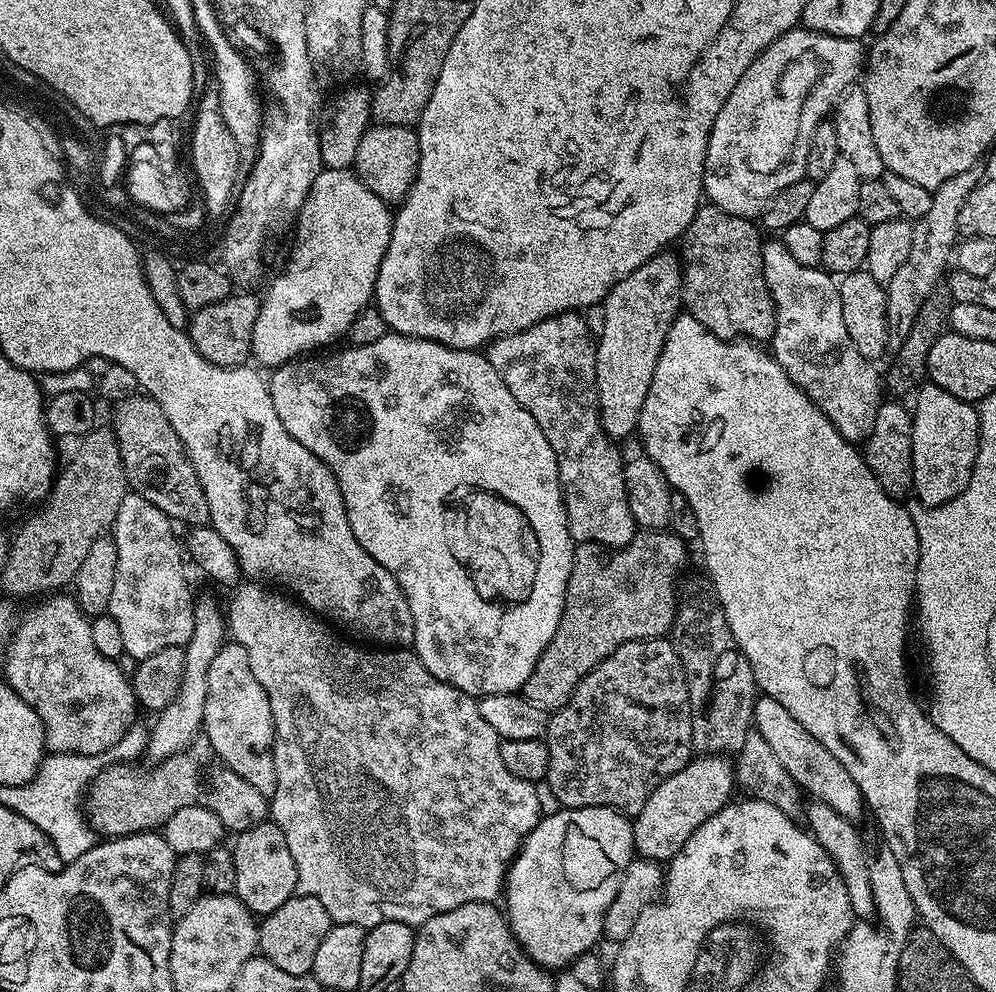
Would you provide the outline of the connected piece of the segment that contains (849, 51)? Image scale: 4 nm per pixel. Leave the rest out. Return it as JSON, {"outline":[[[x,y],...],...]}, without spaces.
{"outline":[[[797,26],[791,28],[786,34],[782,34],[773,42],[767,50],[757,58],[750,66],[750,70],[746,70],[746,74],[742,74],[742,78],[738,78],[738,86],[734,86],[734,90],[730,94],[730,98],[726,98],[726,106],[722,106],[722,110],[718,110],[718,118],[714,118],[714,130],[710,130],[710,142],[706,150],[706,162],[704,163],[704,190],[703,195],[708,196],[715,207],[726,210],[726,214],[734,214],[741,216],[750,221],[755,221],[763,212],[766,205],[770,202],[770,198],[774,198],[774,194],[778,194],[778,190],[786,190],[786,186],[794,186],[794,182],[805,179],[806,176],[806,154],[810,148],[810,138],[814,134],[814,130],[823,120],[835,109],[835,106],[845,92],[853,87],[861,79],[862,73],[866,67],[866,48],[859,39],[851,40],[845,36],[831,36],[825,32],[811,32],[808,28]]]}

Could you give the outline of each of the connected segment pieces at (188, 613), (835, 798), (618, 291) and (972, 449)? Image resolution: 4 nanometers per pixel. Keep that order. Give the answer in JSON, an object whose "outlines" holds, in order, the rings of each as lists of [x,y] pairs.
{"outlines":[[[[129,494],[122,498],[116,522],[110,529],[118,550],[118,574],[114,574],[114,594],[110,594],[107,615],[112,616],[120,631],[125,654],[133,656],[136,662],[150,658],[150,654],[163,648],[183,648],[190,642],[190,634],[194,632],[194,595],[188,589],[188,580],[184,577],[186,556],[182,551],[181,537],[179,540],[172,528],[175,528],[173,521],[162,510],[158,510],[158,506],[146,502],[146,498]]],[[[765,695],[757,697],[753,725],[755,731],[762,734],[765,742],[769,743],[770,750],[777,755],[778,762],[782,763],[803,793],[809,793],[811,799],[826,803],[832,810],[853,822],[858,820],[863,811],[865,813],[864,796],[842,762],[839,762],[834,754],[830,754],[808,730],[803,729],[802,724],[795,721],[780,702]]],[[[665,250],[650,258],[622,282],[608,291],[602,301],[604,321],[595,341],[596,393],[600,403],[600,421],[604,433],[614,442],[621,442],[637,431],[642,402],[650,390],[662,346],[672,321],[681,311],[679,255]]],[[[925,382],[915,389],[916,408],[912,414],[912,492],[928,508],[937,508],[962,494],[970,482],[972,467],[980,445],[980,413],[969,401],[954,398],[942,386]]]]}

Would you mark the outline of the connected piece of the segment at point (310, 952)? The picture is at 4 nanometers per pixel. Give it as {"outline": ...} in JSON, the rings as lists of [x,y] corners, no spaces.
{"outline":[[[301,896],[290,897],[278,910],[263,917],[258,924],[258,952],[265,956],[278,970],[286,970],[286,974],[306,976],[311,973],[314,958],[318,955],[318,946],[322,946],[322,938],[332,929],[334,921],[326,914],[326,906],[318,902],[318,898]]]}

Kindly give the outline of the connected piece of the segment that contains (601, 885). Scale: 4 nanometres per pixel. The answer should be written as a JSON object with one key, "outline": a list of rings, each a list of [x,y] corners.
{"outline":[[[561,808],[540,819],[512,859],[502,893],[502,900],[508,903],[508,925],[524,953],[541,968],[564,970],[582,954],[593,951],[604,936],[606,906],[614,902],[620,876],[633,858],[632,820],[622,812],[612,808]]]}

